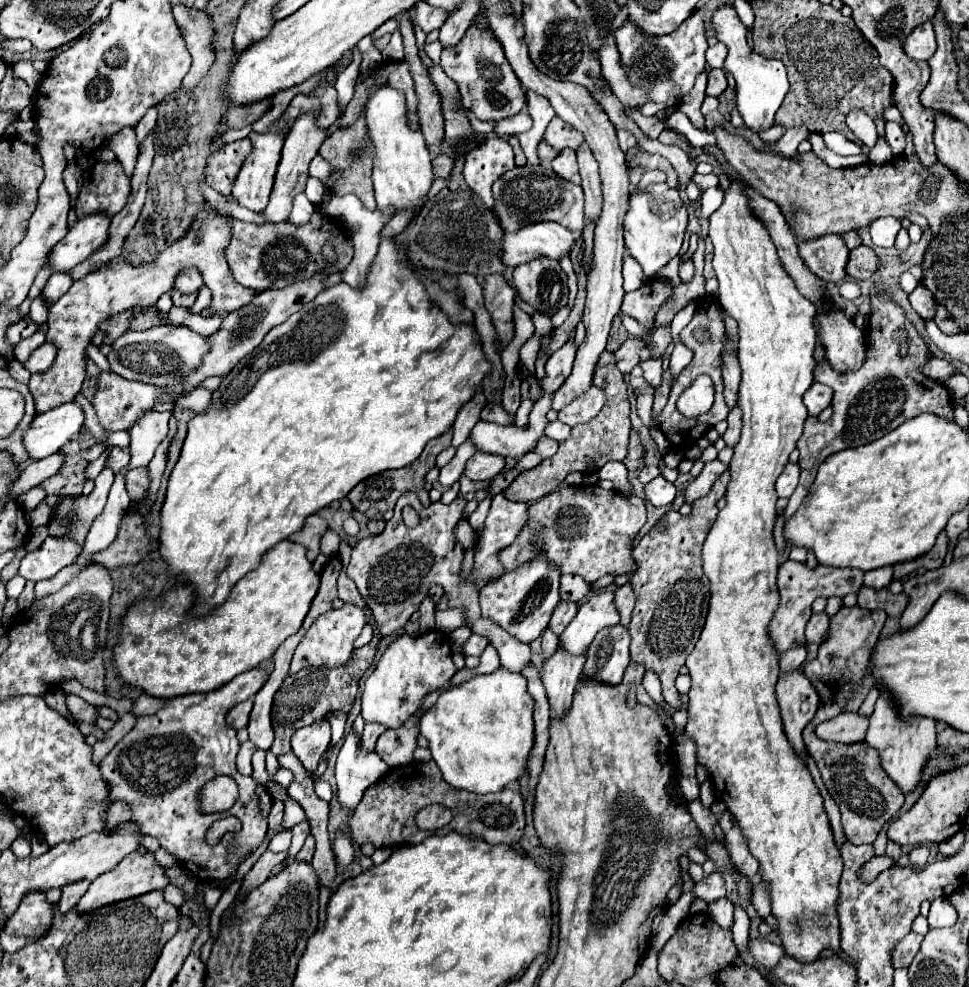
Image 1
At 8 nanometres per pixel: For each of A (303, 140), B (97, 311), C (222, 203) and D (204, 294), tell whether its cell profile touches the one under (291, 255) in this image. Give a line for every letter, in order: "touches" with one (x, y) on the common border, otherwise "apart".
A: touches (277, 222)
B: touches (227, 262)
C: touches (246, 221)
D: apart

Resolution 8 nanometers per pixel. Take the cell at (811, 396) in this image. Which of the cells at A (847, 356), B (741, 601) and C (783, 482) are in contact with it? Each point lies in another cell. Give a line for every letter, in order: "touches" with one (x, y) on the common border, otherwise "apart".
A: apart
B: touches (803, 396)
C: apart

